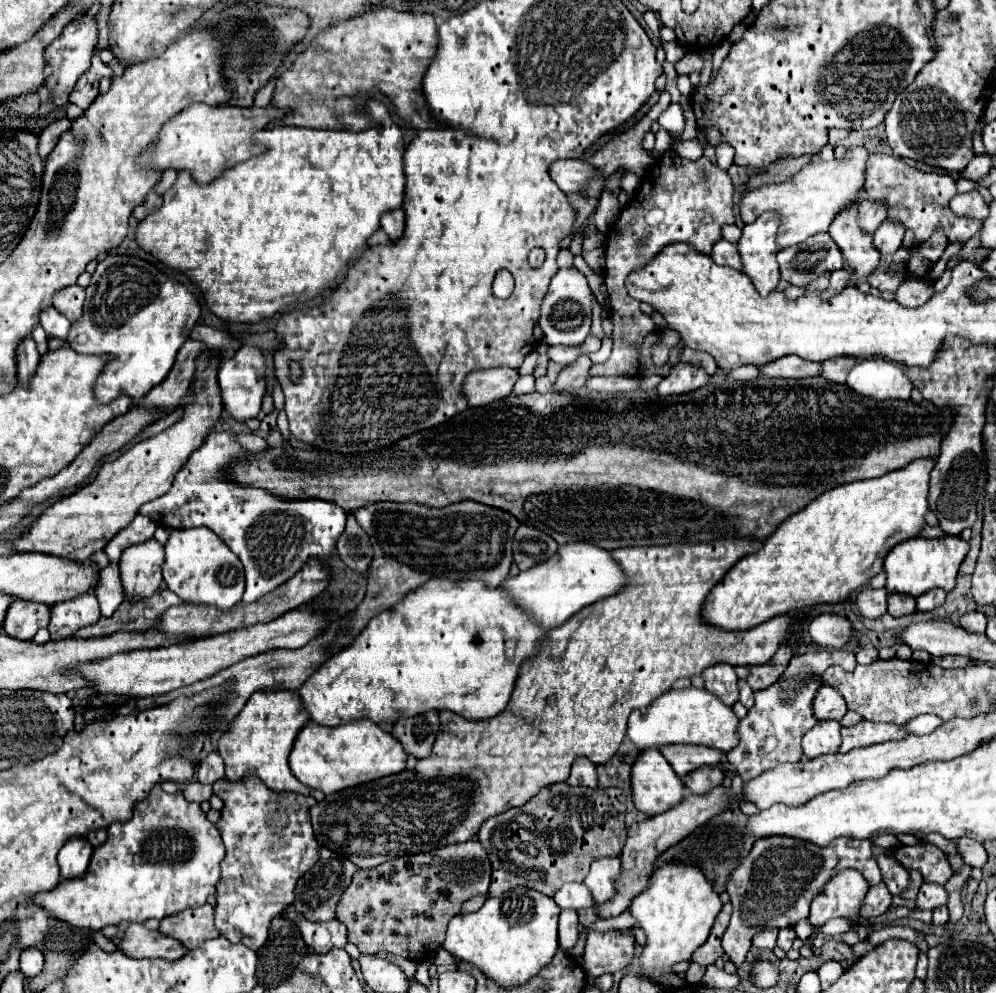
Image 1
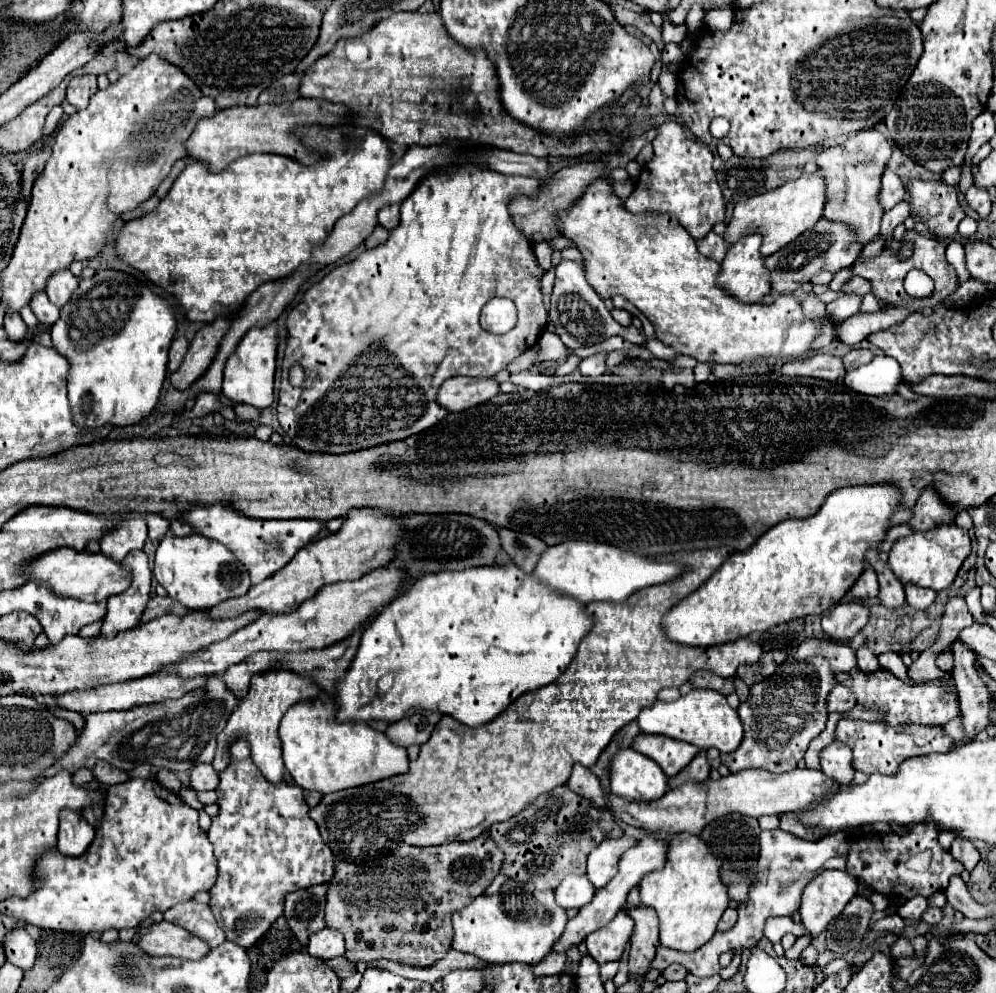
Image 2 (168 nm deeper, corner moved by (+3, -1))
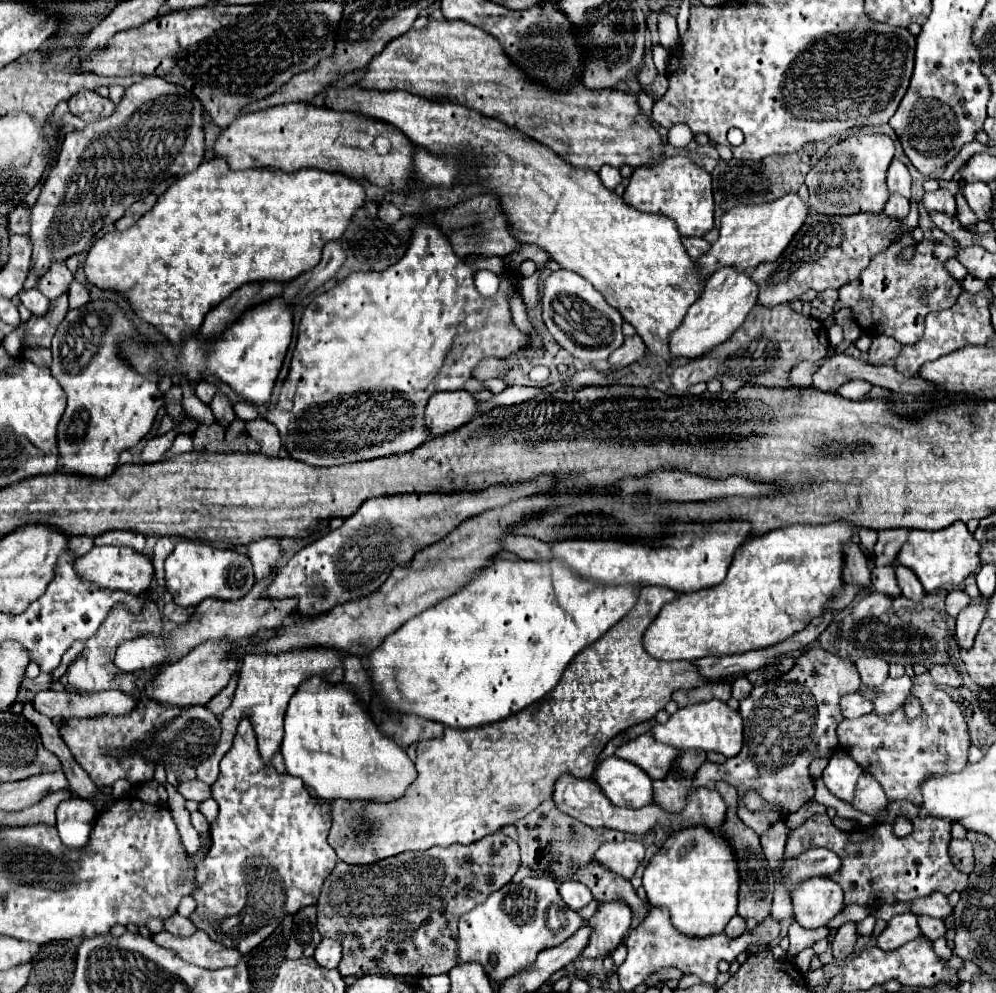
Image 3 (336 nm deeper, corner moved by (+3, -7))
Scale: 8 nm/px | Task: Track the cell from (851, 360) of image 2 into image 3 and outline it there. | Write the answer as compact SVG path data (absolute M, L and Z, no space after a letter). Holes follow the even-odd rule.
M877 335L873 337L873 345L869 349L869 363L877 365L877 363L887 363L891 359L897 357L897 353L901 351L901 343L895 341L893 337L887 335Z

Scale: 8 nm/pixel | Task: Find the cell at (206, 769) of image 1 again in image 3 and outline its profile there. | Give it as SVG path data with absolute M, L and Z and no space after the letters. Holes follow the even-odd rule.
M191 779L191 781L183 781L177 785L177 791L185 797L185 799L191 799L191 801L205 801L211 797L211 787L199 779Z

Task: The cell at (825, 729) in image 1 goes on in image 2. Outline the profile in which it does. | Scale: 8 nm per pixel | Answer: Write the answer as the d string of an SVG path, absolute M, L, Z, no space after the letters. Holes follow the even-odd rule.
M833 741L831 745L827 745L821 755L819 755L819 761L821 761L821 769L833 779L837 779L839 785L845 785L853 779L853 765L851 765L851 751L845 743L841 741Z

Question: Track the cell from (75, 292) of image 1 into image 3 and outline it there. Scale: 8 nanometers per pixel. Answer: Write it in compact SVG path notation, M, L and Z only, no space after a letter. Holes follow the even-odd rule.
M53 261L53 265L47 269L47 273L43 273L39 277L37 289L47 299L57 299L59 295L63 295L69 289L71 281L73 281L73 275L67 269L67 265L63 261Z

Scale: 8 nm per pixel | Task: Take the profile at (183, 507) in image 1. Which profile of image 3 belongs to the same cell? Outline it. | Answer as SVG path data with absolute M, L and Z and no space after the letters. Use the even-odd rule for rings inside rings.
M261 539L261 541L255 541L247 547L249 551L249 559L253 563L253 569L255 569L255 577L257 579L263 579L267 577L279 563L281 559L281 549L279 549L279 541L277 539Z

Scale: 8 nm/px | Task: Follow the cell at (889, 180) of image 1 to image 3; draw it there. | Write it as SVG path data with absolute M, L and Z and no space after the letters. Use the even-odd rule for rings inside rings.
M937 189L933 193L925 193L923 205L927 211L941 211L951 217L955 215L955 195L947 189Z

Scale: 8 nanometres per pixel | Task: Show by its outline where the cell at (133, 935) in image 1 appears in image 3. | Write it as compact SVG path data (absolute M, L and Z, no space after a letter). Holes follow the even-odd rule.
M161 931L153 937L153 941L161 947L173 949L181 959L185 959L193 965L199 965L203 969L233 967L243 957L237 949L227 949L225 945L211 941L209 935L203 931L197 931L193 937L187 937L187 939Z

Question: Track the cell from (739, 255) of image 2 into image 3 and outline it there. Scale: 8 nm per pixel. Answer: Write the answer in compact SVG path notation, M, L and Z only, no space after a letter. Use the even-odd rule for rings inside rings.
M719 269L713 277L707 279L701 297L689 307L683 325L679 325L669 335L669 351L673 357L701 357L709 349L727 341L745 321L747 313L757 303L759 287L747 273L739 273L735 269Z

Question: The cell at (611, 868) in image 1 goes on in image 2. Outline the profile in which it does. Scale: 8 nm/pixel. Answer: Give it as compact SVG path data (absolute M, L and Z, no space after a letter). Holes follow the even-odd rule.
M621 837L621 839L607 839L587 859L587 879L595 885L595 889L605 887L613 875L617 873L617 861L619 857L633 847L637 841L631 837Z

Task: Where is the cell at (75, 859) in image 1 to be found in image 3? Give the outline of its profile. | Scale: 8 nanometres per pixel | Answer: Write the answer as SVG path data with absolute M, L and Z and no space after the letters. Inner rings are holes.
M69 797L57 807L57 831L67 847L83 847L89 841L89 831L97 819L97 809L91 801Z

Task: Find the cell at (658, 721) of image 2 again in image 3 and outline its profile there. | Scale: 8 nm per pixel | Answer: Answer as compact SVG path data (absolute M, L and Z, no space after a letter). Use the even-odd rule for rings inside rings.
M713 699L707 703L695 703L695 705L677 709L677 713L671 715L665 725L655 723L653 737L677 749L717 751L717 753L723 753L725 757L733 757L741 751L741 745L743 745L743 719L737 711L731 711L723 701Z

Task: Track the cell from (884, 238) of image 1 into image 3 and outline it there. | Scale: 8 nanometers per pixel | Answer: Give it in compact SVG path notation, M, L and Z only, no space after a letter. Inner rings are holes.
M889 195L887 203L885 203L885 213L889 217L899 217L899 219L905 219L905 215L909 213L909 199L907 197L901 197L901 195Z

